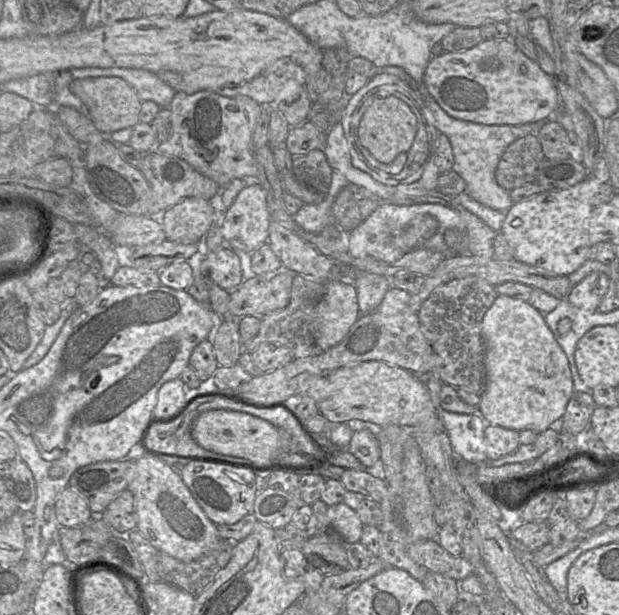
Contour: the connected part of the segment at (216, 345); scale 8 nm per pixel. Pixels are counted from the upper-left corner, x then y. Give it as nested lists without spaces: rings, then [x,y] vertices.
[[[238,319],[222,320],[217,327],[214,327],[212,345],[219,366],[231,367],[236,365],[243,352]]]

